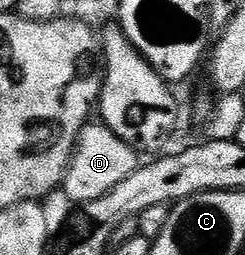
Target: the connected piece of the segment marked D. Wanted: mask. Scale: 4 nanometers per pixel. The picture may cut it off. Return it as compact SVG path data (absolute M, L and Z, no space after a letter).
M103 122L86 123L73 150L73 158L69 162L69 171L65 173L63 192L74 200L74 205L84 206L93 200L101 200L123 178L127 178L139 166L138 153L132 144L119 139Z

